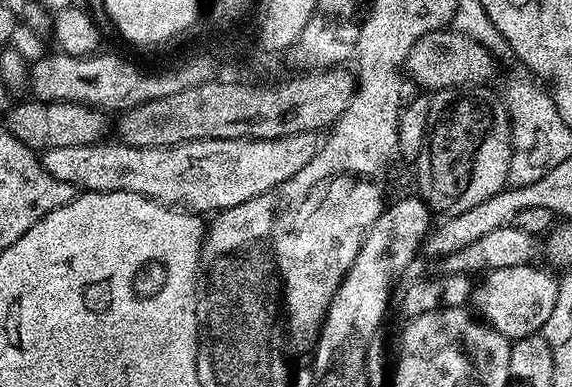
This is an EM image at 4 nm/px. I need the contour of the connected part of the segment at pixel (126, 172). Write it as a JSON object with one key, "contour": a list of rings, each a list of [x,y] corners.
{"contour":[[[303,132],[273,140],[210,138],[182,142],[169,148],[135,148],[119,142],[108,143],[54,146],[42,154],[46,174],[54,174],[58,182],[73,184],[85,192],[133,192],[142,194],[147,200],[159,200],[161,204],[169,206],[183,206],[197,214],[215,214],[269,192],[274,186],[286,182],[286,178],[294,178],[294,174],[298,174],[298,170],[302,170],[302,166],[314,158],[318,136],[314,132]]]}

